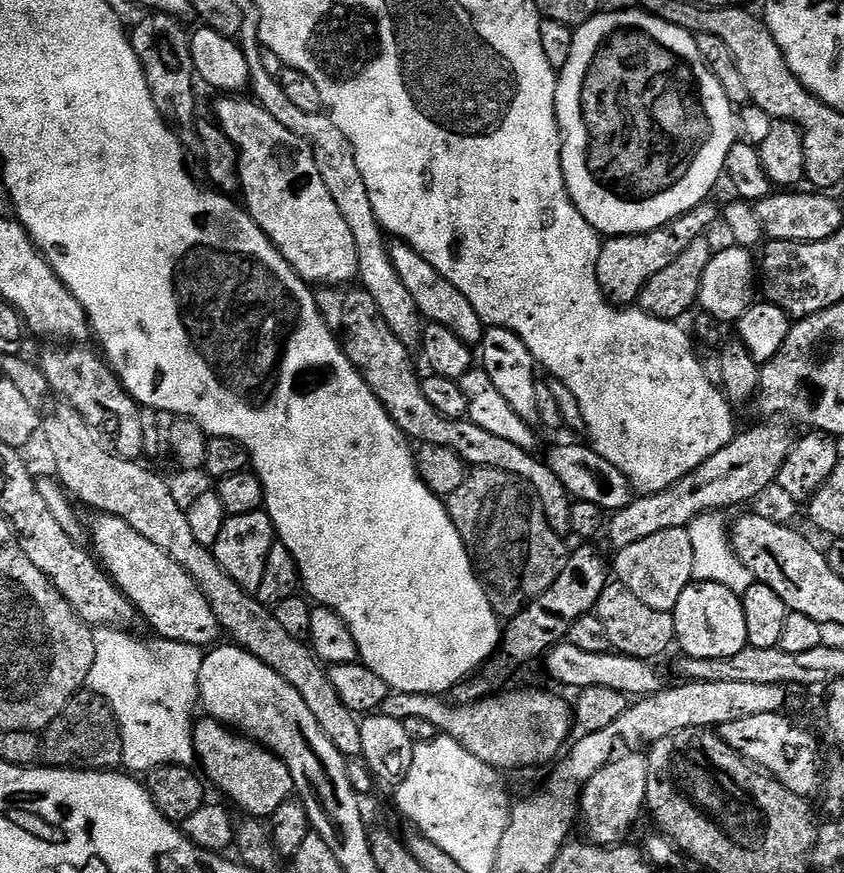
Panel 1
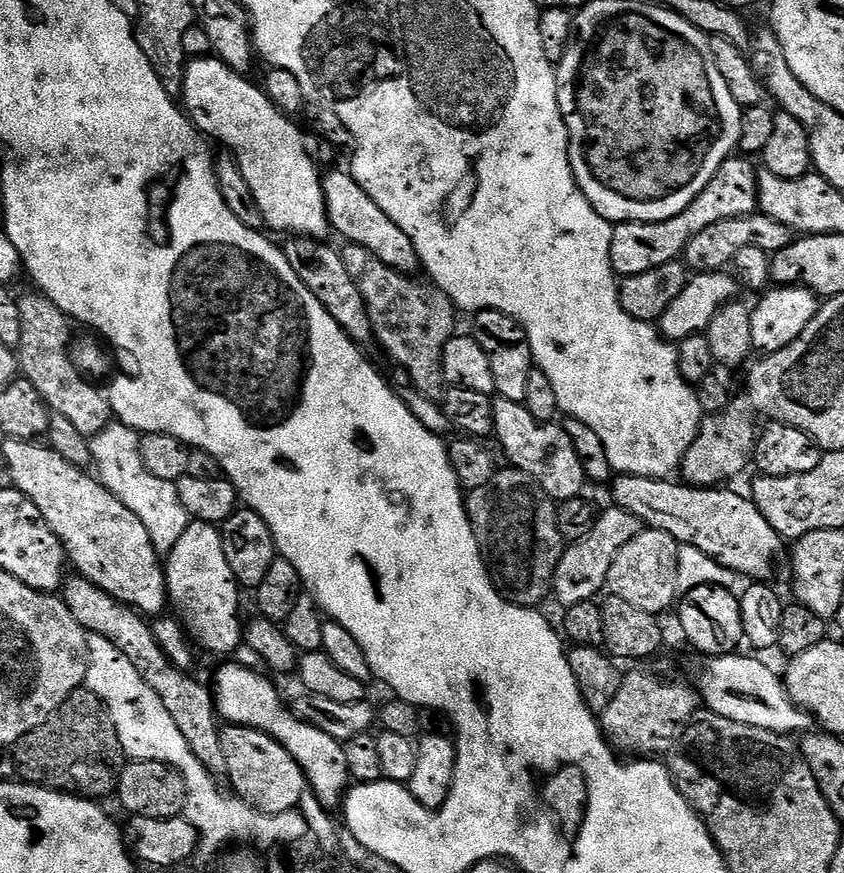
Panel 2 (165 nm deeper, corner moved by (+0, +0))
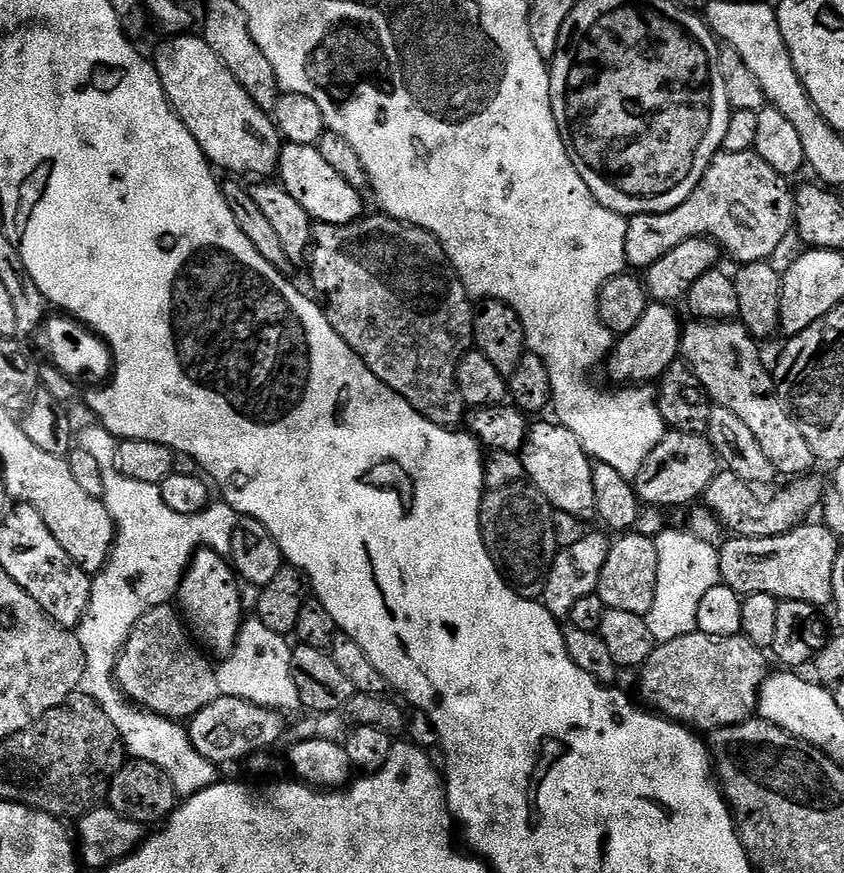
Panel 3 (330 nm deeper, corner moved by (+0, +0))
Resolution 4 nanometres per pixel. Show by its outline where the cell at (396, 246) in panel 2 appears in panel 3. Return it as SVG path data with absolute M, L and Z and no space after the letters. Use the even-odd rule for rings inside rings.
M285 143L280 149L280 162L278 165L278 180L284 185L290 198L306 210L306 214L316 224L333 224L342 226L365 215L364 200L361 189L350 186L346 178L342 178L322 158L319 147L298 146Z

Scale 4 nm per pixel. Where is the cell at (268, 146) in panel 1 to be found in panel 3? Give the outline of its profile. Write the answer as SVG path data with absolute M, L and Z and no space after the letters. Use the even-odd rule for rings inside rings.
M185 34L174 36L163 41L164 45L157 50L154 55L154 63L156 65L156 73L162 82L162 90L166 94L168 103L172 105L172 111L176 117L186 126L186 130L190 130L190 134L194 134L194 142L198 142L198 146L204 152L204 157L208 159L208 163L217 169L225 168L228 174L240 174L236 172L272 172L277 171L280 162L280 149L282 147L282 137L276 128L276 121L265 109L260 108L254 102L254 98L250 98L250 94L246 94L244 87L238 82L238 78L234 78L234 74L230 74L228 67L221 62L218 54L214 54L214 50L204 41L203 35Z

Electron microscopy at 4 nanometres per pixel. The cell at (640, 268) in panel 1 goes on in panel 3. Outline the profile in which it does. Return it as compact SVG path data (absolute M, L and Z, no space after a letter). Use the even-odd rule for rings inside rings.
M721 150L712 159L706 174L702 174L698 186L690 194L690 198L686 198L686 202L674 206L674 210L643 212L628 220L626 261L631 267L633 264L640 268L636 270L646 270L654 262L658 262L662 254L670 254L674 246L699 236L716 241L721 249L726 250L727 255L729 252L736 259L737 265L771 261L772 255L783 246L784 239L788 232L790 236L796 223L796 198L793 189L788 189L788 184L786 177L778 174L778 170L772 169L768 163L762 162L762 158L754 150L742 154L730 154Z

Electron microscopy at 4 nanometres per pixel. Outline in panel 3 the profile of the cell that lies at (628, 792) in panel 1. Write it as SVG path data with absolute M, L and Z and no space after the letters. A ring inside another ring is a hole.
M699 630L682 634L682 638L653 647L650 658L638 672L639 699L651 711L693 730L734 726L753 719L757 711L760 687L770 672L767 659L762 649L742 634L711 636Z

